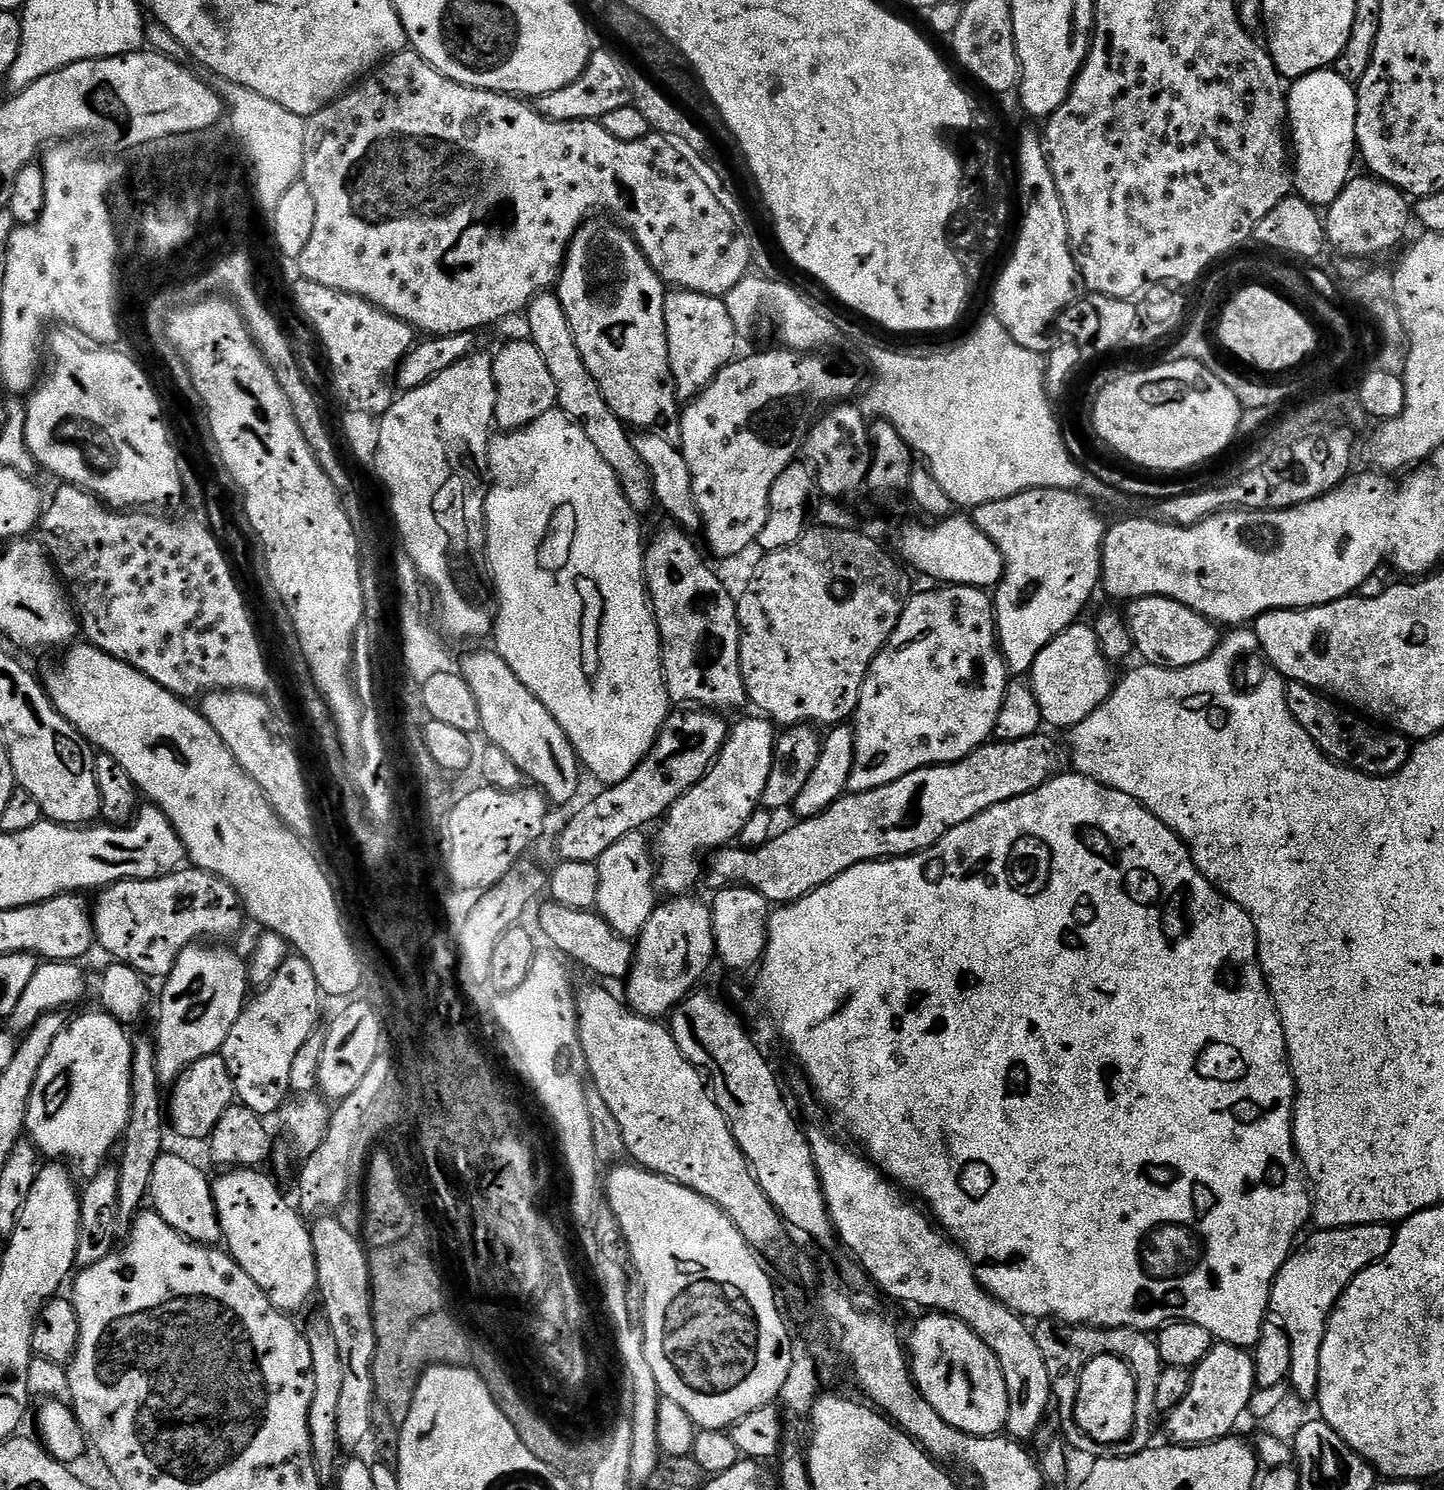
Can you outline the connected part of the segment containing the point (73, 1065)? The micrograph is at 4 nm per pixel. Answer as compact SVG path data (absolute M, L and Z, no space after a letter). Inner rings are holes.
M95 1010L96 1012L88 1012L85 1016L80 1016L77 1020L69 1019L64 1025L62 1034L58 1034L58 1038L54 1038L54 1046L50 1046L50 1054L46 1054L46 1062L42 1062L42 1070L38 1070L38 1078L34 1082L34 1090L30 1094L30 1102L28 1103L28 1113L26 1114L26 1122L24 1123L27 1135L30 1137L34 1147L38 1149L41 1157L47 1158L52 1162L69 1162L73 1160L76 1163L75 1171L81 1172L84 1178L91 1178L100 1173L100 1169L105 1167L108 1155L112 1152L112 1147L121 1143L124 1131L128 1125L130 1118L130 1106L132 1105L132 1054L134 1045L128 1041L125 1025L114 1017L109 1016L103 1010Z

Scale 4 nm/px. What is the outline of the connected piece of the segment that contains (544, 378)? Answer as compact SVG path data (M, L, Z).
M523 339L512 340L509 344L502 345L492 356L492 369L496 383L496 418L494 424L497 429L504 432L517 432L538 418L549 415L557 407L554 377L550 375L550 369L547 368L546 362L542 359L542 354L538 354L538 346L534 346L531 339Z

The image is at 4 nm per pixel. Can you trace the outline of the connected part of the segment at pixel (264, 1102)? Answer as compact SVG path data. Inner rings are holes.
M292 954L282 962L272 980L245 1004L238 1022L226 1034L222 1049L239 1103L261 1114L276 1114L283 1109L292 1092L290 1070L294 1058L302 1044L317 1031L320 1000L322 993L310 962Z

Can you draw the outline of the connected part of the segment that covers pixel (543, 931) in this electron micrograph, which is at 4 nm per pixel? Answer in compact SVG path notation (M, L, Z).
M555 902L541 907L539 935L549 940L559 955L612 980L623 981L632 971L634 944L629 937L619 936L596 910L574 910Z

